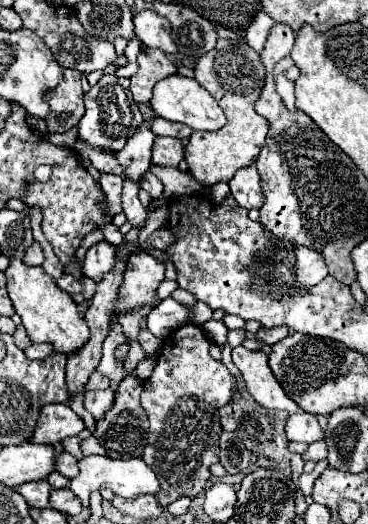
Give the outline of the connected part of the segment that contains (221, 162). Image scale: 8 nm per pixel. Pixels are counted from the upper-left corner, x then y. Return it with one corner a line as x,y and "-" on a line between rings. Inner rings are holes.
218,39
216,47
210,53
204,53
196,65
196,81
208,89
220,107
226,113
226,125
218,131
194,131
190,135
190,143
186,145
186,161
188,171
204,185
214,185
218,181
230,181
238,169
248,165
252,159
258,157
266,135
268,135
268,121
256,113
254,105
264,87
264,65
260,55
244,41
236,43
230,39

